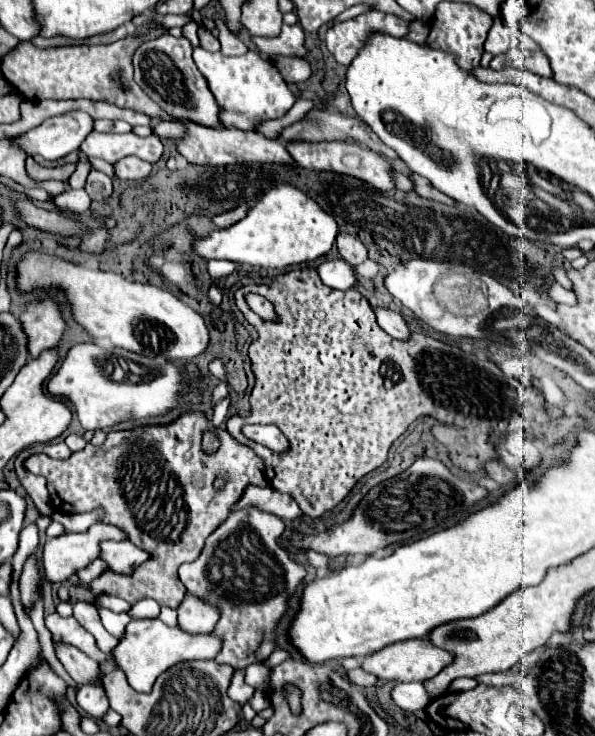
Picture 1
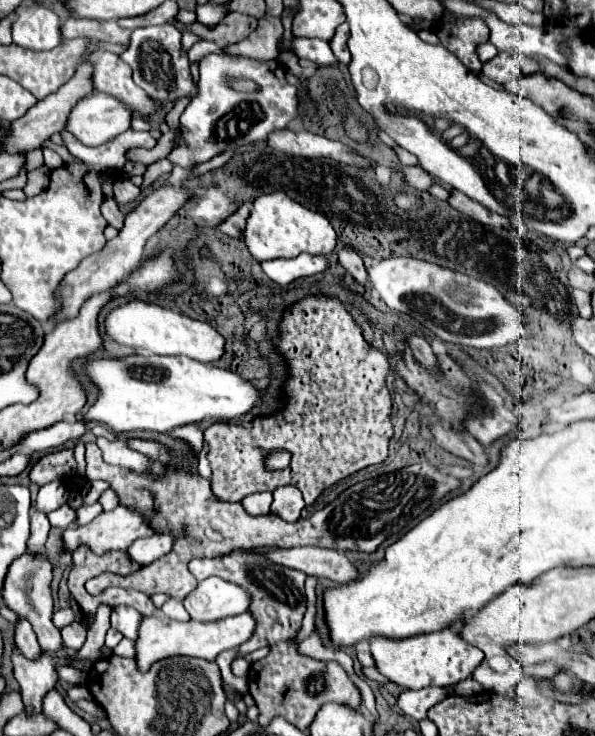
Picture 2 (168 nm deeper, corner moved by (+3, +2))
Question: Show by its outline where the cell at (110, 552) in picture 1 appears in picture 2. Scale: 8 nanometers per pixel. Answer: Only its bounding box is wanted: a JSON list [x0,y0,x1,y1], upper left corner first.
[128,535,174,565]

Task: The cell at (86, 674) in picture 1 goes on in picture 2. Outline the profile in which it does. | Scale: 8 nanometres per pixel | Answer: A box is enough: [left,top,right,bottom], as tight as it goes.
[2,553,62,651]

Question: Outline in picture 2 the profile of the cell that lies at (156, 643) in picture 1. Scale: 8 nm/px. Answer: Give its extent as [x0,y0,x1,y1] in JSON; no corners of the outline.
[136,613,256,671]

